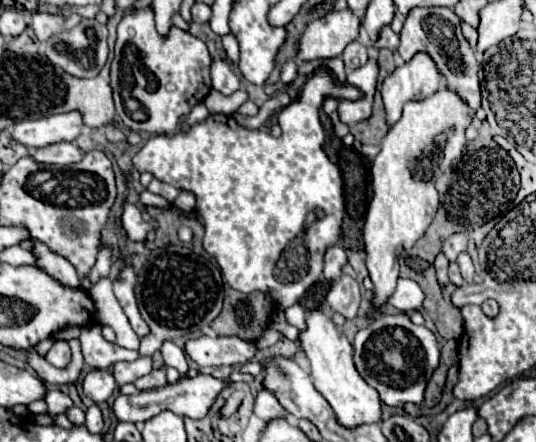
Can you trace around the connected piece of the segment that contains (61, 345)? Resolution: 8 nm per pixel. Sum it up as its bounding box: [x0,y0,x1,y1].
[45,341,71,367]

